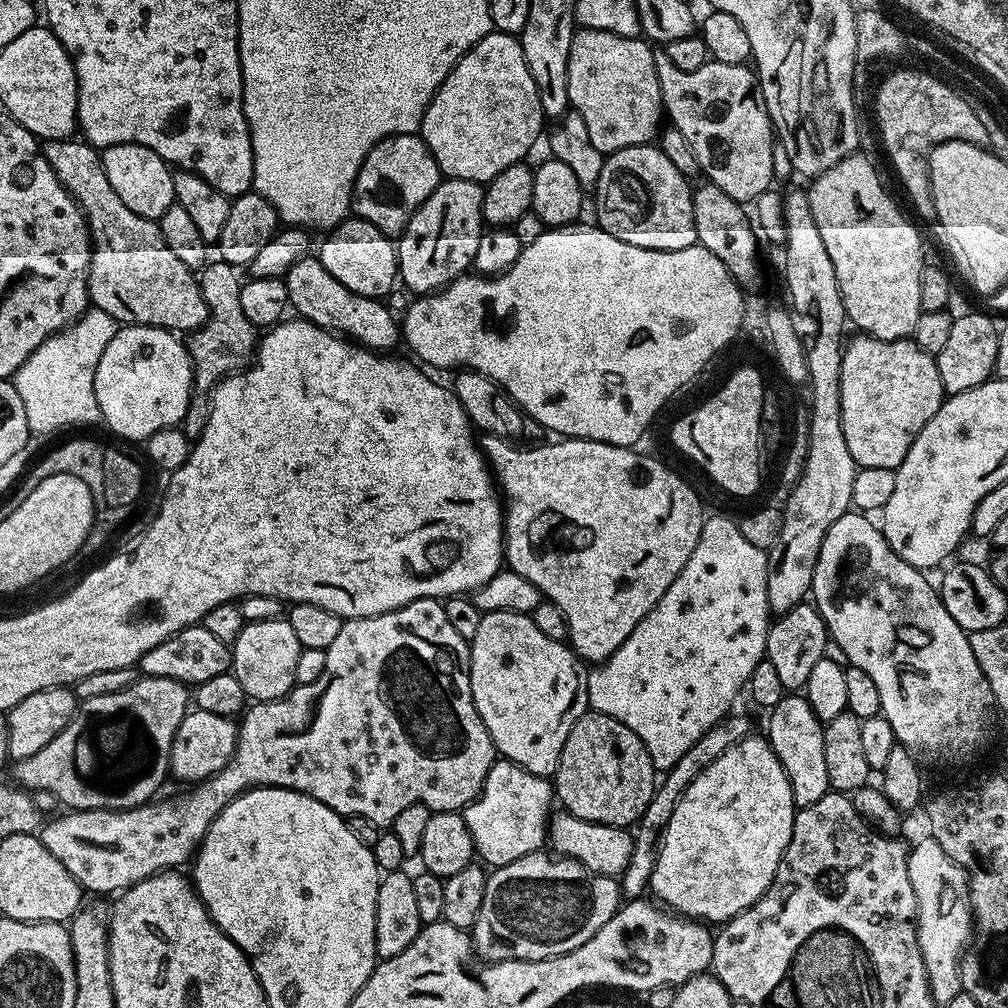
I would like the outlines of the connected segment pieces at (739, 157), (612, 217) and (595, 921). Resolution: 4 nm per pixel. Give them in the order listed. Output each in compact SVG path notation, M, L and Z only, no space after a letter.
M654 51L654 66L660 83L660 93L664 103L663 111L670 119L671 127L676 128L690 142L690 150L696 159L697 169L705 172L707 183L718 186L730 198L741 202L755 202L763 192L774 184L774 163L771 146L774 141L774 120L769 105L764 102L757 73L742 64L727 64L709 59L698 70L683 72L670 62L667 51Z
M655 143L626 146L604 157L602 174L594 189L595 223L606 234L614 234L614 238L630 246L667 252L689 248L697 243L693 191L689 177L681 174Z
M547 851L531 852L518 862L510 862L488 872L486 894L482 894L482 910L470 930L472 947L484 962L498 960L545 960L578 950L582 942L590 942L598 930L620 908L622 893L620 881L614 876L600 876L582 866L577 860L561 858Z

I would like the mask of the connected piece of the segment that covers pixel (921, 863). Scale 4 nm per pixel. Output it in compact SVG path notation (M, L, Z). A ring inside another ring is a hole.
M931 838L911 845L908 853L908 873L910 886L914 886L916 895L916 933L922 958L926 962L928 985L937 1005L945 1006L962 991L962 949L974 932L972 909L968 906L968 874L952 861L950 854L946 854L946 850L942 850L942 846L938 846L936 840Z

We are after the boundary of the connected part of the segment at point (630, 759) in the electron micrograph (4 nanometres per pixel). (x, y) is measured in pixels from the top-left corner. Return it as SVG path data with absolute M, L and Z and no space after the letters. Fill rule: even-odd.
M589 710L582 718L578 718L578 722L574 722L570 734L566 734L566 746L562 746L554 777L554 796L559 807L574 818L615 828L628 828L635 825L646 806L650 806L650 798L656 792L657 783L658 773L652 764L652 756L638 734L634 734L630 726L622 726L618 718Z

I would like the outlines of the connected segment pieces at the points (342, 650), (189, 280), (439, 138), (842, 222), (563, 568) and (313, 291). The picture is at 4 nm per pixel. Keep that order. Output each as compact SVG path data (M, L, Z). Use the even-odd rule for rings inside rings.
M439 599L415 600L401 608L395 608L389 612L383 612L377 616L363 616L357 620L345 619L342 630L338 630L338 638L330 642L326 649L326 670L322 670L322 675L315 682L306 682L297 684L292 691L286 693L277 700L261 700L253 703L251 707L243 713L242 719L238 724L238 733L236 736L236 750L228 765L218 774L214 774L208 780L201 780L199 784L189 787L188 792L181 796L172 796L169 800L153 799L147 804L140 804L137 808L125 808L123 810L113 810L111 808L91 808L85 812L79 810L69 811L68 816L60 816L57 820L52 820L39 829L38 835L42 846L70 870L73 878L80 883L81 889L88 892L112 892L119 894L125 892L130 886L150 878L156 872L165 870L176 870L193 859L205 834L210 830L214 818L228 805L235 796L241 792L248 791L249 788L289 788L295 792L306 794L322 806L330 806L339 816L361 816L366 818L377 828L387 829L406 810L406 806L415 804L425 804L429 810L434 812L460 812L471 800L480 795L482 786L486 782L486 774L490 774L492 765L498 759L498 753L478 710L474 706L474 698L470 690L470 662L472 661L472 650L469 641L463 640L455 632L454 626L450 626L450 621L446 618L446 610Z
M80 138L49 140L42 151L58 182L62 182L66 191L76 199L76 205L88 224L88 234L92 237L92 257L88 267L88 299L91 307L106 310L106 314L110 314L110 318L120 326L145 324L177 334L191 334L201 328L208 320L208 307L206 298L202 298L197 273L178 259L170 246L166 246L166 238L162 238L157 221L134 214L134 210L130 210L130 206L118 198L114 186L110 186L110 178L106 178L101 153Z
M493 30L452 67L424 112L419 135L434 154L445 177L466 178L487 185L488 181L502 174L506 166L514 166L525 159L524 155L535 146L544 123L546 117L542 102L538 102L538 86L534 86L519 39Z
M860 155L842 158L842 162L830 166L830 170L809 183L812 185L807 185L810 214L814 214L818 234L822 234L826 254L830 254L830 262L834 262L834 274L838 274L838 286L844 303L844 315L851 327L853 324L863 335L879 340L907 340L921 313L918 286L926 257L924 248L920 245L920 232L888 197L875 166Z
M489 435L483 437L484 459L502 497L504 559L511 571L522 574L526 582L534 582L541 597L551 600L554 606L558 606L558 610L562 610L564 621L568 624L568 640L572 651L585 662L603 662L610 658L610 654L614 654L614 650L618 650L618 646L622 646L622 642L626 642L626 638L630 638L630 634L634 634L634 626L638 626L638 622L642 622L642 618L646 618L646 614L654 610L662 594L670 590L670 582L674 582L674 578L682 574L682 566L690 562L690 554L694 554L694 546L698 546L706 511L700 505L699 494L678 473L671 472L662 461L655 460L652 456L639 456L631 447L619 448L616 444L603 444L597 440L560 438L557 441L557 444L540 442L535 446L514 446L511 440Z
M309 254L282 277L288 288L288 302L291 311L299 319L308 320L311 324L317 324L325 328L327 332L335 332L363 347L373 350L392 350L392 347L402 340L402 328L392 317L390 309L384 305L383 299L375 296L363 296L354 294L354 290L346 290L326 266L315 255ZM296 311L296 312L295 312Z

